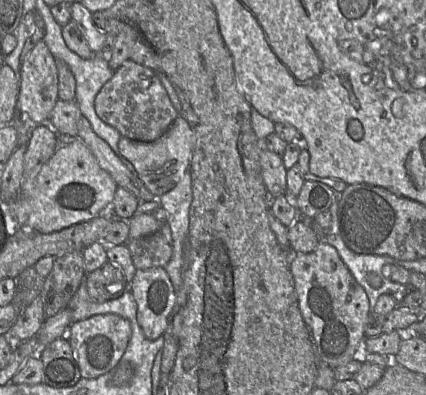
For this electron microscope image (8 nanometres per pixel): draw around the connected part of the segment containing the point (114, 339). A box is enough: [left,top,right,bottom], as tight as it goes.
[69,314,132,378]

